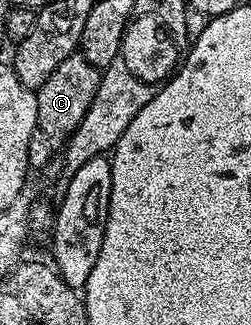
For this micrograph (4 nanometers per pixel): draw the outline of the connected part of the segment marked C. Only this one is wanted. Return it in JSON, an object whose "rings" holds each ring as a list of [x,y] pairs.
{"rings":[[[79,52],[67,56],[51,76],[47,76],[47,84],[37,91],[37,119],[35,132],[31,132],[29,145],[30,167],[45,166],[53,153],[60,151],[70,136],[79,128],[83,116],[87,116],[87,108],[91,108],[91,100],[95,100],[95,92],[99,88],[101,70],[93,66]]]}

